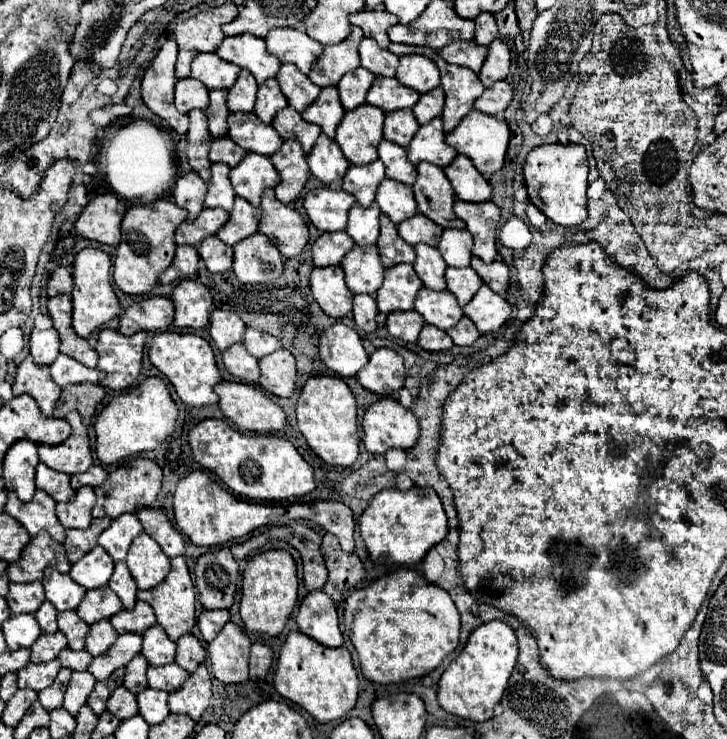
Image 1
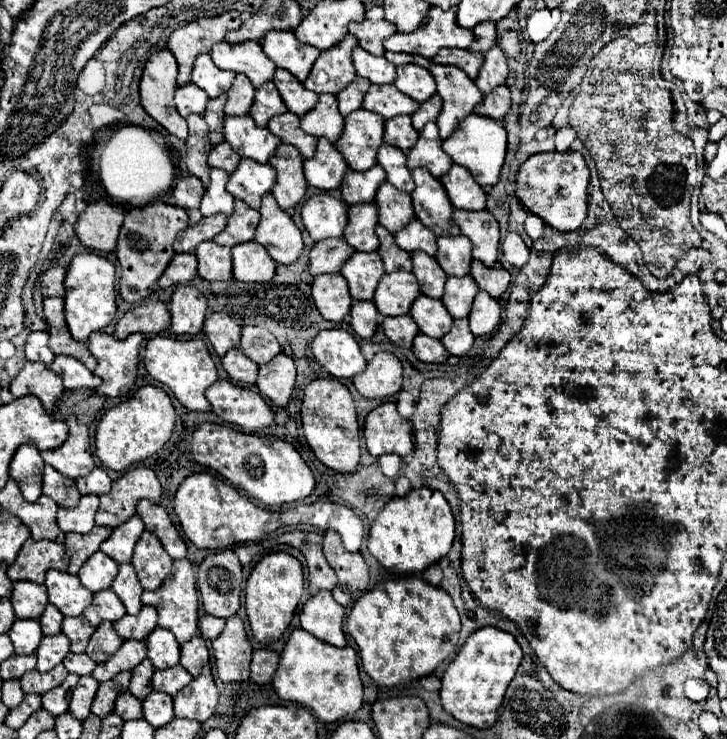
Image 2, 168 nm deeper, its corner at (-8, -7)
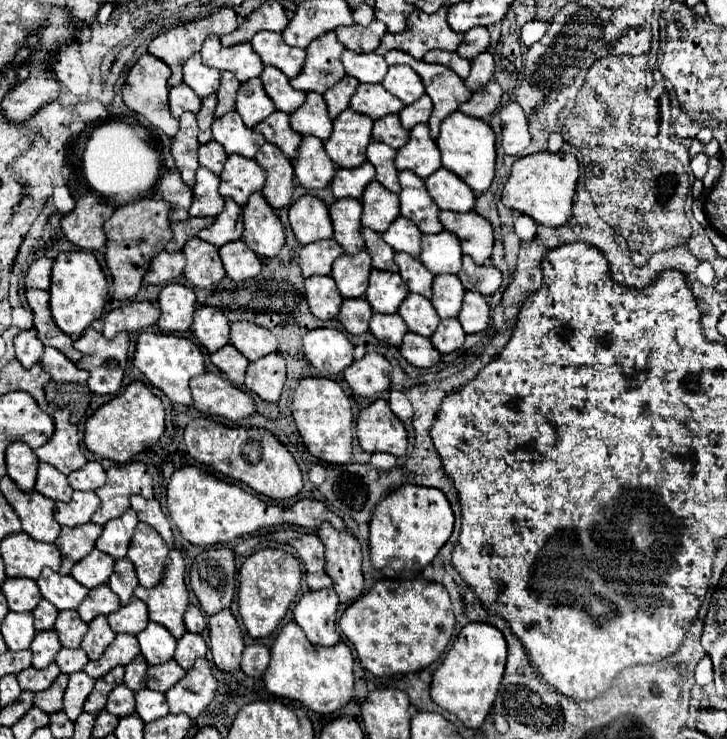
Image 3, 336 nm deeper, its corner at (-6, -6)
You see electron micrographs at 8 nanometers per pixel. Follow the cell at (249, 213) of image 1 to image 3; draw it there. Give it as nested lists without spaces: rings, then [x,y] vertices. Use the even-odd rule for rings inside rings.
[[[225,200],[225,210],[215,218],[215,222],[197,234],[215,246],[239,240],[243,236],[243,208],[233,200]]]

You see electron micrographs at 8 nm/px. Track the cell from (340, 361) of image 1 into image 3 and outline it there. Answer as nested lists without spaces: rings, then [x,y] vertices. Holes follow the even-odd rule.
[[[317,328],[303,338],[307,360],[323,374],[341,374],[353,364],[353,344],[341,330]]]

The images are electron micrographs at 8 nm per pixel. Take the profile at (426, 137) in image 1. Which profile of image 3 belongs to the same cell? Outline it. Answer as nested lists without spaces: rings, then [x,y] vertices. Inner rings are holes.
[[[417,124],[411,132],[409,142],[397,150],[395,166],[399,170],[411,170],[421,178],[431,176],[441,168],[441,156],[435,140],[429,136],[427,124]]]

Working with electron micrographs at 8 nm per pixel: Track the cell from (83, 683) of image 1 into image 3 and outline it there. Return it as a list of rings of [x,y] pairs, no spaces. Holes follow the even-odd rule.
[[[85,672],[69,674],[69,684],[67,684],[65,698],[63,698],[63,704],[65,704],[63,710],[73,722],[83,712],[83,704],[87,700],[87,696],[91,694],[93,686],[95,686],[95,678],[91,678],[89,674],[85,674]]]

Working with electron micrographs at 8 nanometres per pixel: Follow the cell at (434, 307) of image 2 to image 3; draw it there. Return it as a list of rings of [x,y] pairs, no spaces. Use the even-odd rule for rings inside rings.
[[[409,294],[399,306],[399,314],[403,316],[409,330],[421,336],[431,336],[441,322],[431,300],[421,294]]]

